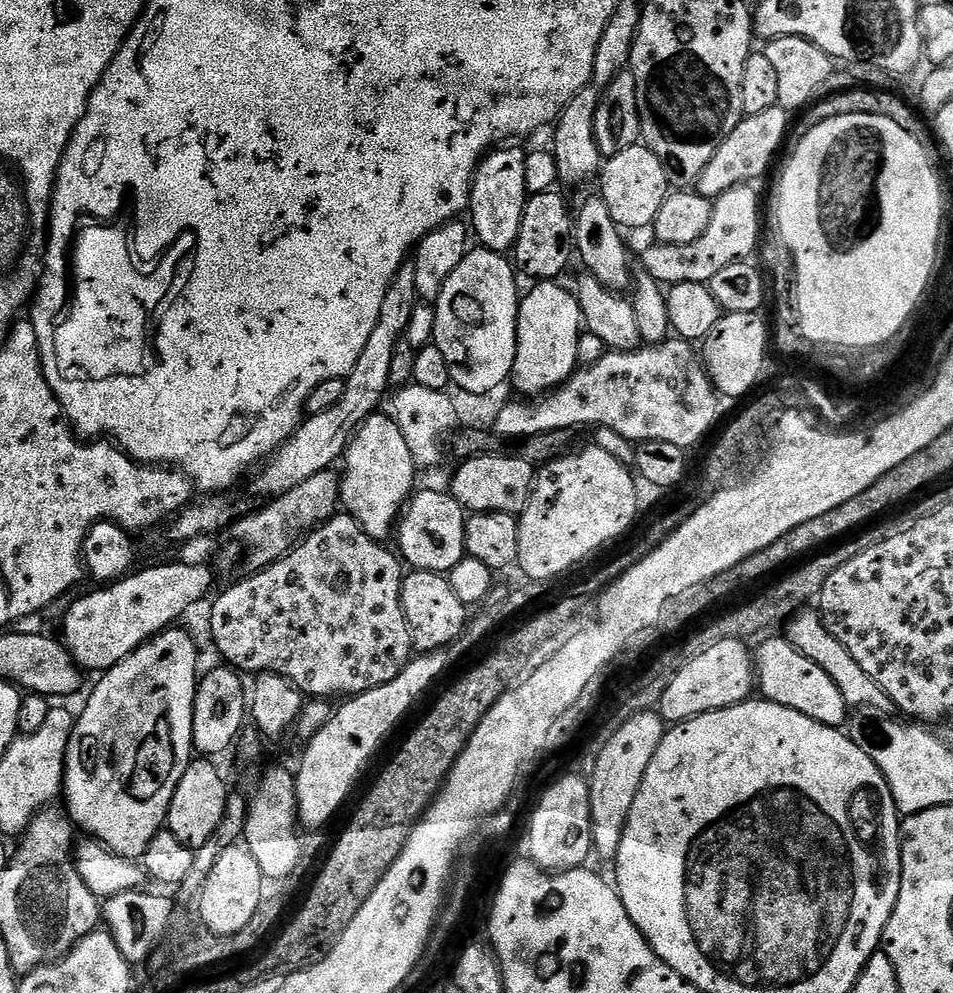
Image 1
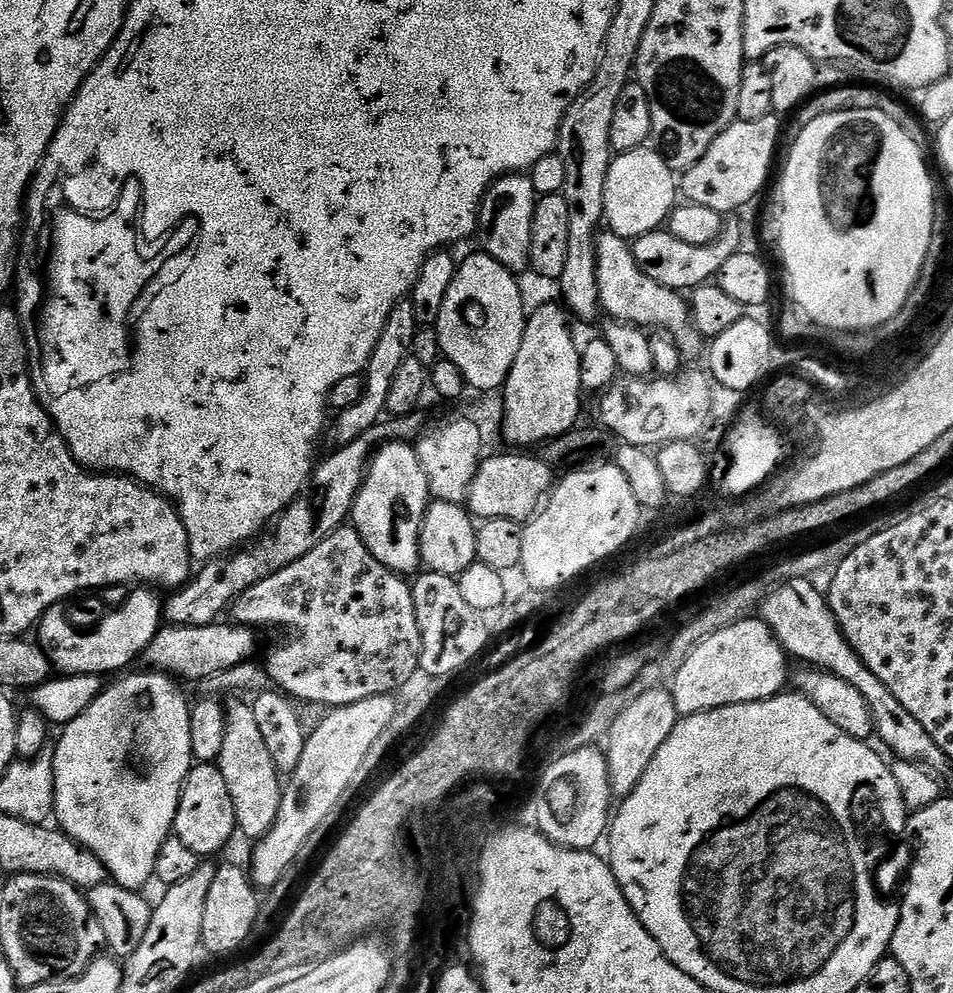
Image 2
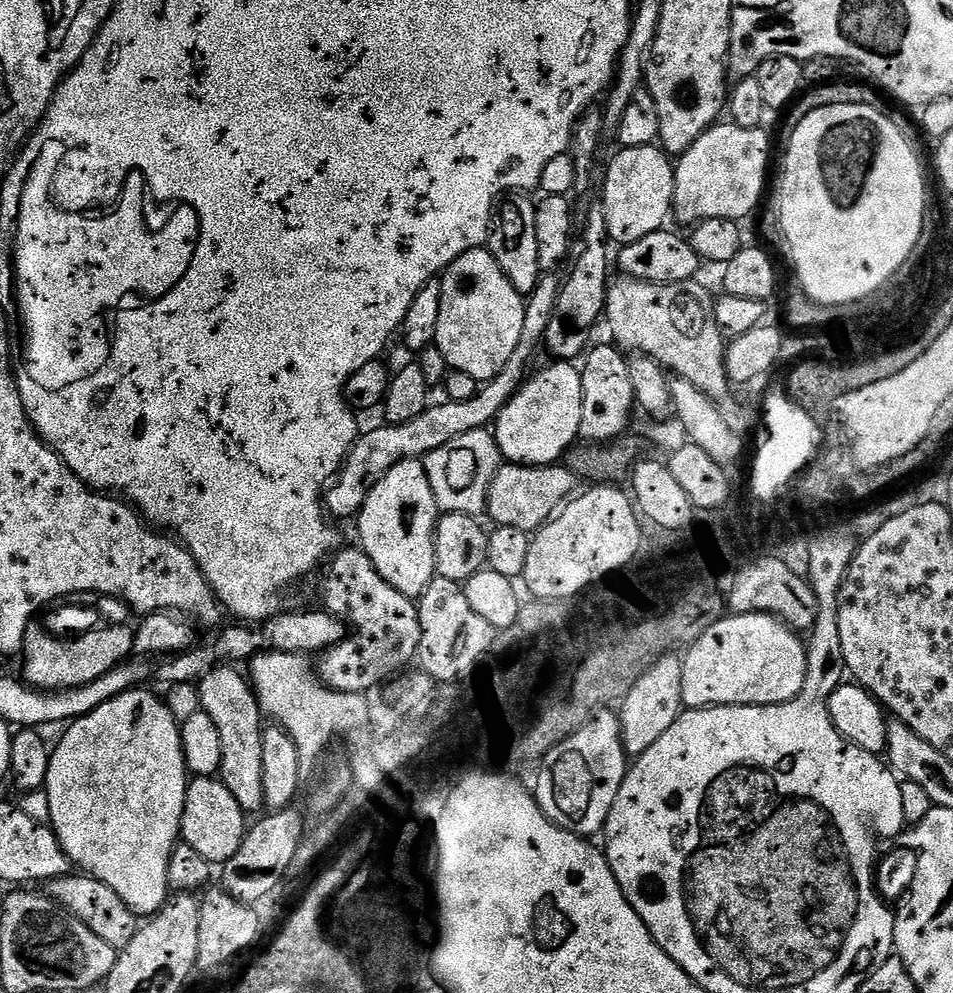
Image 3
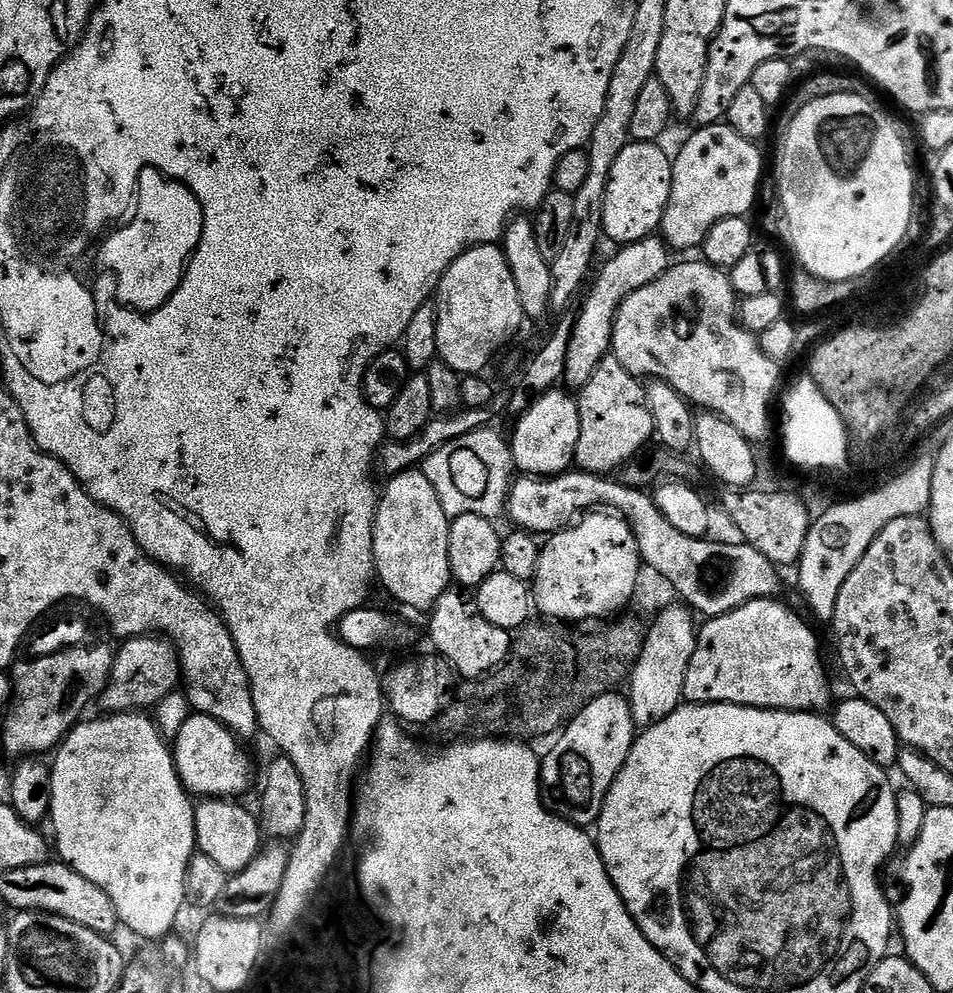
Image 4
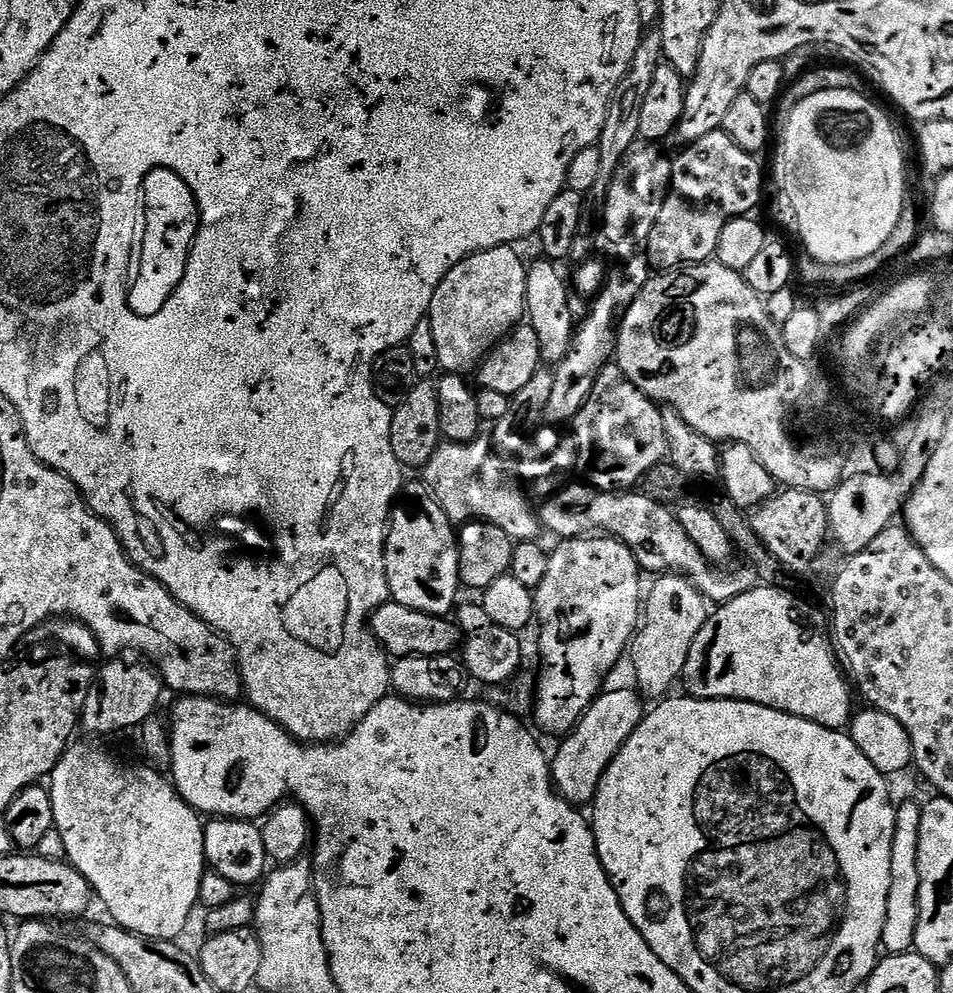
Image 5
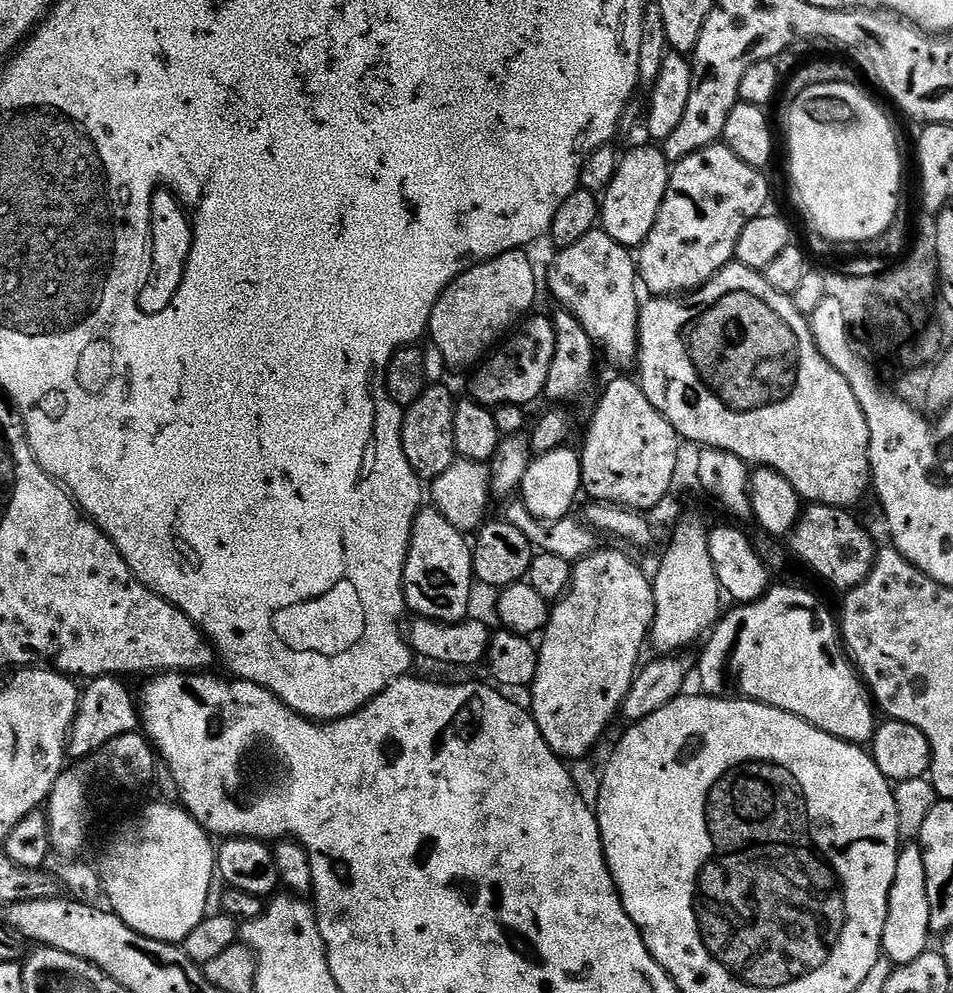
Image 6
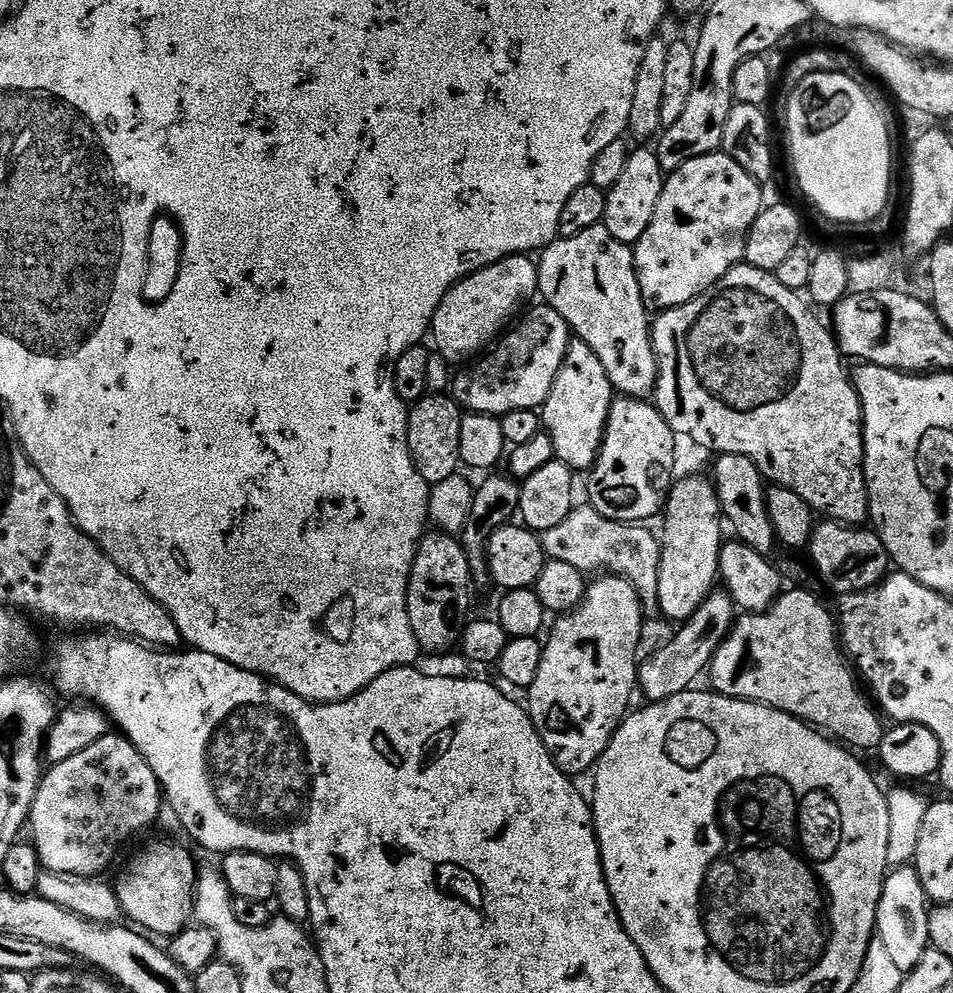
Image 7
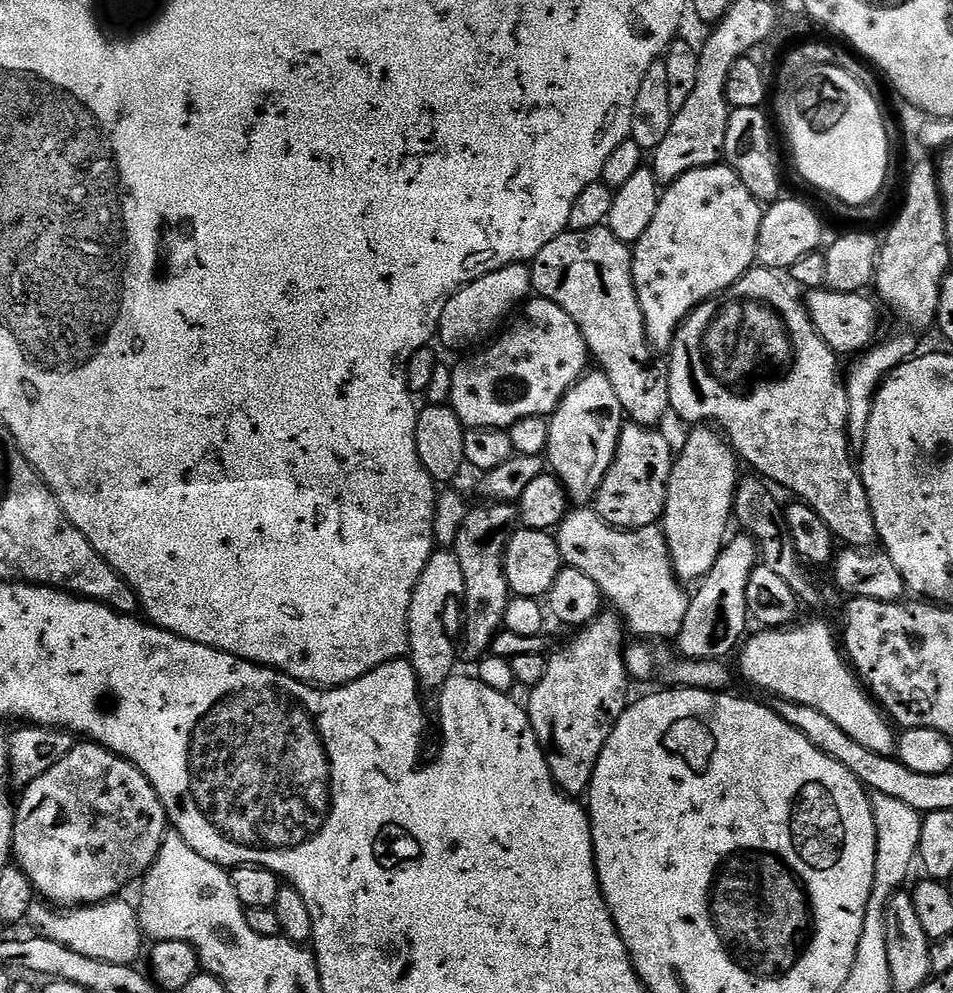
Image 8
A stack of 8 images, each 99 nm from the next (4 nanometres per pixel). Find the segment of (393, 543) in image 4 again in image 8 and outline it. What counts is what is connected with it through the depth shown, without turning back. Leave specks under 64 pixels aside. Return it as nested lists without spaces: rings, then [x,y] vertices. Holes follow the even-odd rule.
[[[436,550],[426,562],[426,570],[422,570],[422,578],[418,586],[414,586],[414,594],[410,598],[408,611],[408,655],[416,679],[421,689],[443,689],[444,683],[453,675],[452,667],[458,660],[458,644],[452,641],[448,633],[448,624],[444,621],[444,611],[448,608],[448,600],[456,602],[464,599],[464,579],[462,566],[458,566],[455,551]]]

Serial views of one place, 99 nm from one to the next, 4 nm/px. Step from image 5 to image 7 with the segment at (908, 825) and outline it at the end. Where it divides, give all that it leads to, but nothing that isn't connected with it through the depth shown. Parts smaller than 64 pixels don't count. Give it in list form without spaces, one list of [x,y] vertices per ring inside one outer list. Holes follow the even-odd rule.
[[[896,866],[884,877],[884,889],[882,898],[878,902],[876,911],[875,935],[886,945],[898,970],[909,972],[918,966],[924,951],[929,948],[928,935],[930,934],[930,922],[928,914],[930,901],[924,892],[915,867]]]

